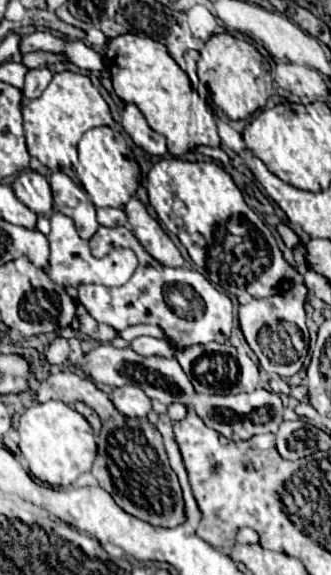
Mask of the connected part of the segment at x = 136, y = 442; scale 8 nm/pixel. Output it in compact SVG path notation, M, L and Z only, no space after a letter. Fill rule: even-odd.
M59 370L51 372L51 376L45 382L41 382L37 400L39 402L61 400L65 404L81 400L99 414L103 428L97 436L99 452L93 462L91 474L97 478L99 486L107 490L125 512L143 522L163 528L175 528L185 522L185 502L181 486L177 482L177 474L169 466L169 458L159 430L147 418L123 416L113 406L113 400L109 398L107 392L99 390L91 380L75 372L59 372Z

